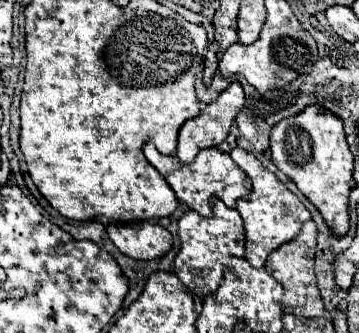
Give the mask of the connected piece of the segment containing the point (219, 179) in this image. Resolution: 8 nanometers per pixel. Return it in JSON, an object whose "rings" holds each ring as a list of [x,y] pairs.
{"rings":[[[152,143],[144,145],[144,155],[150,161],[150,165],[156,167],[158,173],[174,189],[178,201],[182,205],[186,205],[188,209],[200,213],[202,217],[210,217],[210,197],[218,197],[228,207],[234,207],[236,201],[246,197],[250,193],[250,189],[252,189],[250,177],[238,165],[234,165],[234,161],[232,161],[232,157],[228,153],[224,153],[224,151],[216,149],[216,147],[200,151],[190,165],[184,165],[176,155],[158,153],[158,149]]]}

